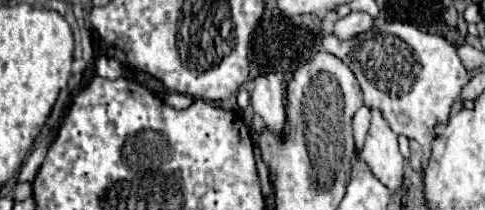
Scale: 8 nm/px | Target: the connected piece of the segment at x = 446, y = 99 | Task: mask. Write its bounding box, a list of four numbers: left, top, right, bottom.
[321,18,469,170]

